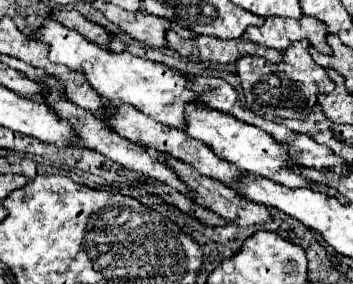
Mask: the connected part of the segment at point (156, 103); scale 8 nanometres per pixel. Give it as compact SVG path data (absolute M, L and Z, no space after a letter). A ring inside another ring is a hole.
M48 18L44 28L38 30L38 40L50 44L48 58L58 64L66 64L72 70L80 70L86 74L90 86L110 102L126 102L140 110L142 114L174 128L184 128L186 116L184 108L188 104L202 104L200 94L188 88L188 76L178 70L168 68L166 64L152 62L146 58L132 56L128 52L108 52L98 44L86 40L76 30L68 30L62 24Z

